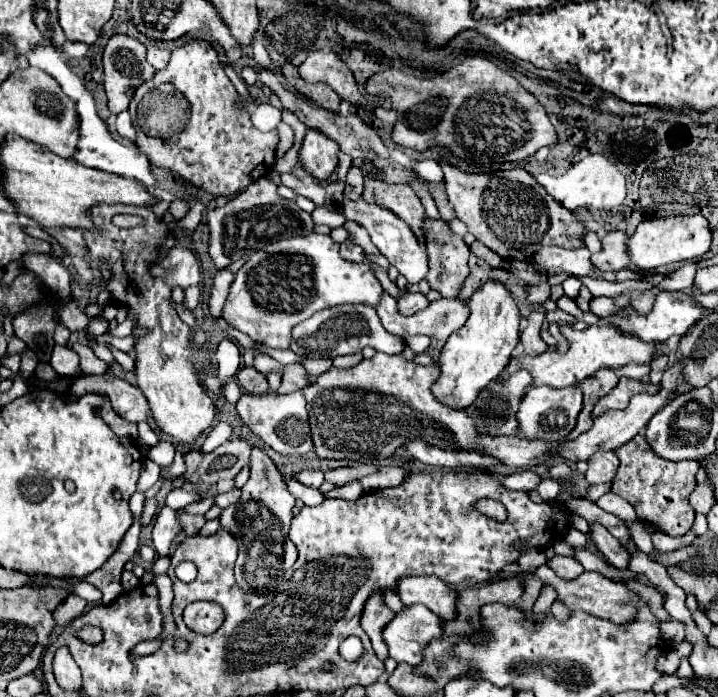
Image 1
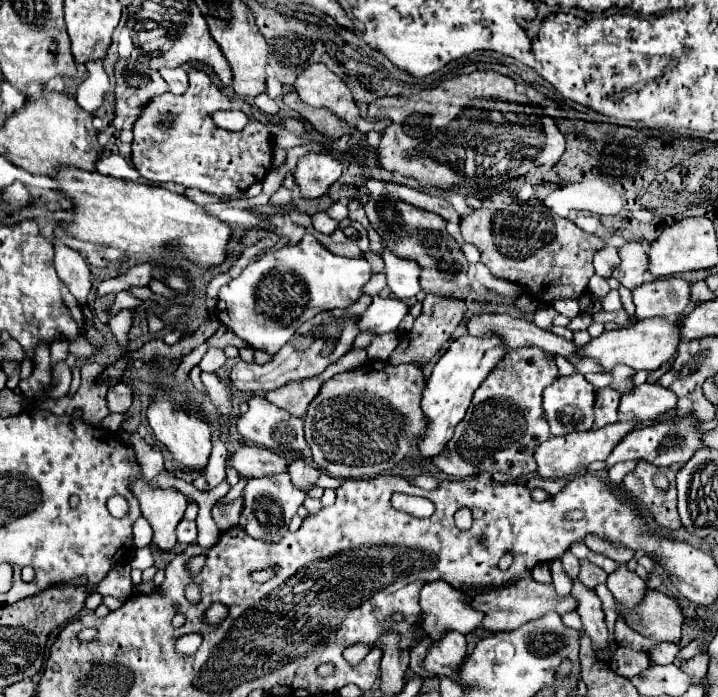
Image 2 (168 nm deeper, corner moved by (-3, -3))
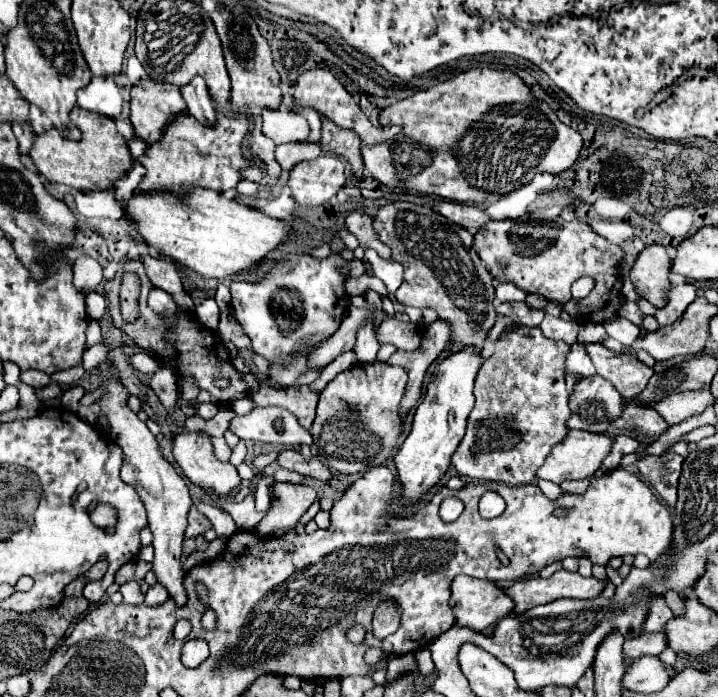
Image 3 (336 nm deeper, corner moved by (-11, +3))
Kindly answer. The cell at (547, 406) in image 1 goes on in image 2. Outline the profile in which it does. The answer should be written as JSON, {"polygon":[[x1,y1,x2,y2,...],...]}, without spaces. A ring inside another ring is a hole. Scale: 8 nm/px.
{"polygon":[[580,373,558,377,550,387,546,387,542,397,542,409,544,419,550,425,550,433,566,435,592,429,594,395,594,385,588,383]]}

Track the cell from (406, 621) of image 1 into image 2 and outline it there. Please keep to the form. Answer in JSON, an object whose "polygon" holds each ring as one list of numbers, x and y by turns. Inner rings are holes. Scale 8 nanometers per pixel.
{"polygon":[[446,631,436,643,430,645,422,661,422,669,458,681,458,669,464,657,466,657,466,637,458,631]]}

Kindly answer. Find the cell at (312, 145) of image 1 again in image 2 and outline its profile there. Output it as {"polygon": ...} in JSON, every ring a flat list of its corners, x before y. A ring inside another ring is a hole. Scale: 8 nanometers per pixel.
{"polygon":[[306,153,294,171,294,179,300,185,300,195,316,199,328,191,328,187,342,175,342,163,328,153]]}

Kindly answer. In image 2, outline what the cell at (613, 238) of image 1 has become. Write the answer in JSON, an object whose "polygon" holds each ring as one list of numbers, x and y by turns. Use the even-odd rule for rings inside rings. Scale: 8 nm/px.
{"polygon":[[626,241,620,247,620,265,614,267,612,277,616,277,624,287,634,289,640,283,648,281,648,253,646,245,636,241]]}

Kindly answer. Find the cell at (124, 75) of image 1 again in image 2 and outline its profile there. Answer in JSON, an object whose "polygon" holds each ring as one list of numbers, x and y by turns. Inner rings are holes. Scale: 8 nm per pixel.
{"polygon":[[134,57,116,61,114,79,116,79,114,127,118,131,132,129,142,107,154,95,168,91,168,83,160,77,160,73]]}

